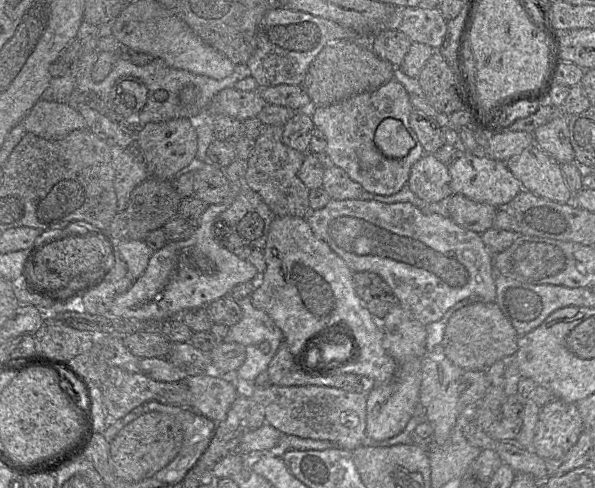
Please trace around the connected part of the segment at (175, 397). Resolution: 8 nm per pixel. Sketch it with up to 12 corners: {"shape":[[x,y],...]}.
{"shape":[[108,366],[109,421],[159,401],[219,423],[238,396],[214,372],[160,382]]}

